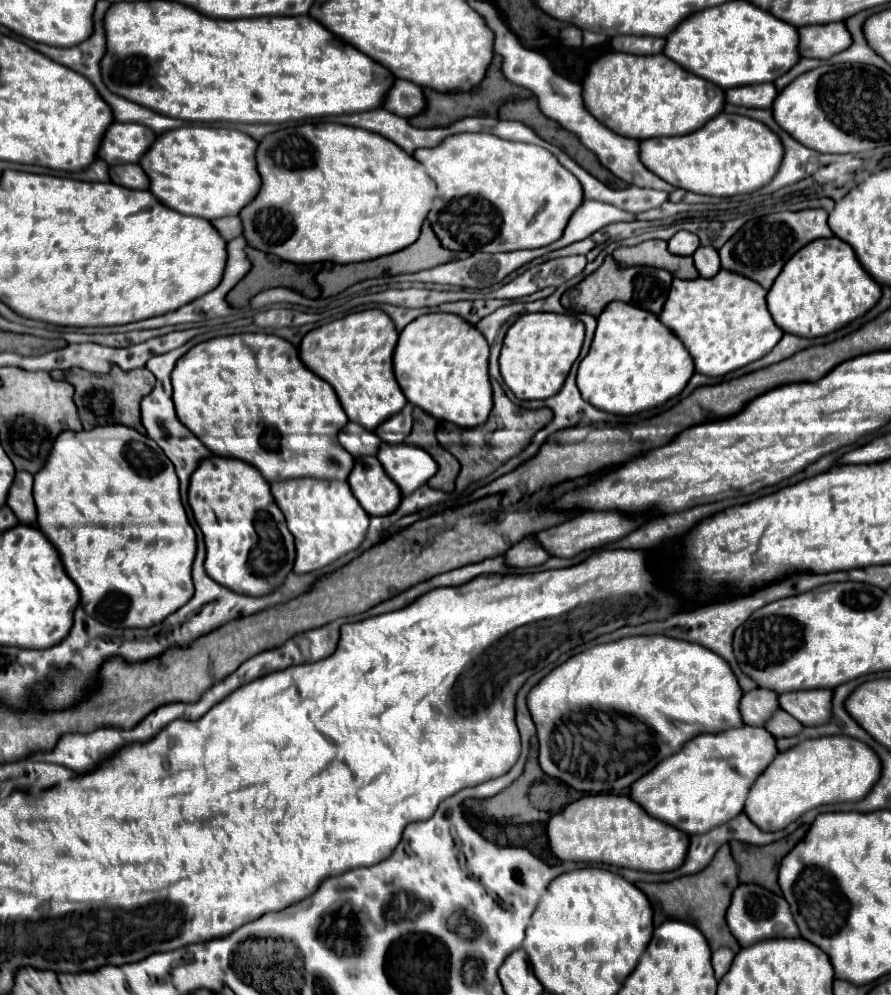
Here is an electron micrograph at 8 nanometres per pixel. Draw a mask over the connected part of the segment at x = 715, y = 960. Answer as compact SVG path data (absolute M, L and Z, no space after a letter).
M722 947L718 951L714 951L712 955L712 965L714 965L714 975L716 979L722 979L726 975L726 971L730 969L732 965L732 959L734 959L734 951L730 951L728 947Z

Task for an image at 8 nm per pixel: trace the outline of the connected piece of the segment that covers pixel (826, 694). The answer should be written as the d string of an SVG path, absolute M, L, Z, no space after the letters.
M810 689L780 695L780 707L802 725L824 725L832 717L832 689Z

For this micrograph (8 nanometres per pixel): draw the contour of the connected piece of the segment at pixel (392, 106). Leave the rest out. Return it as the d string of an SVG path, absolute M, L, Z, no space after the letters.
M398 79L392 85L392 91L388 91L388 99L384 101L384 107L388 111L394 111L394 115L410 119L426 109L426 99L422 95L422 89L416 83Z

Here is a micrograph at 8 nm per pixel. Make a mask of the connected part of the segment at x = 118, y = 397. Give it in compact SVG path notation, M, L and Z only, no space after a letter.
M142 367L128 373L118 369L108 375L96 375L84 369L68 369L68 371L52 371L50 375L54 379L64 379L74 385L76 389L74 403L78 407L84 429L90 429L94 425L106 425L106 423L122 423L140 433L146 433L146 429L140 423L140 401L154 389L154 375L148 369Z

